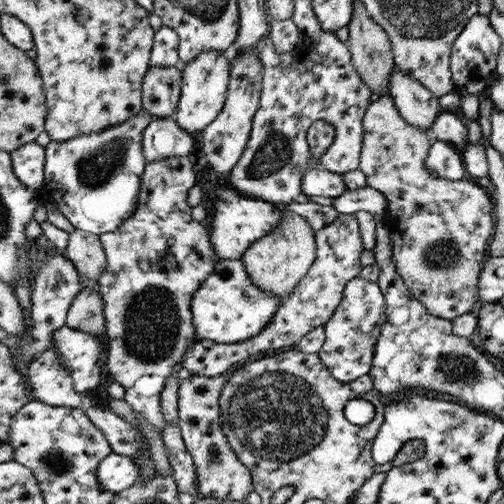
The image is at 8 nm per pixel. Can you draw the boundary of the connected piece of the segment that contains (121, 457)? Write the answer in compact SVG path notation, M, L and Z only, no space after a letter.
M111 452L100 462L98 477L106 491L121 493L140 480L140 469L129 455Z

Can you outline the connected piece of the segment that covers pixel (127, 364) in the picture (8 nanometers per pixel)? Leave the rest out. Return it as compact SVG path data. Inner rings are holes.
M187 156L149 162L141 178L140 204L133 216L111 233L99 235L107 258L107 267L97 280L108 327L105 332L107 372L113 381L124 386L123 399L134 412L161 434L166 421L161 410L161 392L168 384L173 368L183 360L191 340L195 338L193 294L201 288L221 260L217 250L214 250L208 224L190 218L190 206L186 202L190 176L196 174Z

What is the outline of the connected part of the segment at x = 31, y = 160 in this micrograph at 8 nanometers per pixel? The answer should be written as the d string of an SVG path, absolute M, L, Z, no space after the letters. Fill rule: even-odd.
M35 142L12 152L12 167L16 176L30 189L45 185L45 148Z

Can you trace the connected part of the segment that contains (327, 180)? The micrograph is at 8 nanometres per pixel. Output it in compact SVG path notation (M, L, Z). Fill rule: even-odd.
M314 165L304 176L303 192L309 196L326 196L335 199L348 190L340 174L328 172L320 165Z

